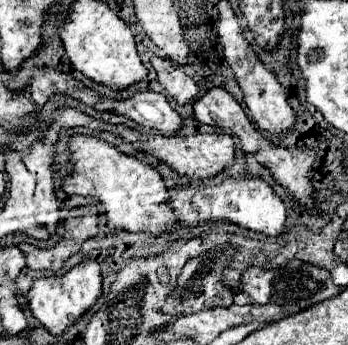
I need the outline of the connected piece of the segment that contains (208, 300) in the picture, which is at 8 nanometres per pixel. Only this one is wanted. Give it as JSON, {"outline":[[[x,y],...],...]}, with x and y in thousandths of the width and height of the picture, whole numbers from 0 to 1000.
{"outline":[[[641,707],[641,713],[618,713],[612,725],[595,725],[578,742],[555,742],[532,759],[532,771],[514,788],[514,806],[491,841],[491,852],[480,858],[474,881],[468,881],[468,910],[491,910],[503,922],[526,922],[578,899],[606,899],[606,893],[658,893],[670,887],[670,864],[675,852],[664,841],[647,835],[641,823],[641,788],[658,777],[664,754],[675,748],[681,719]]]}

